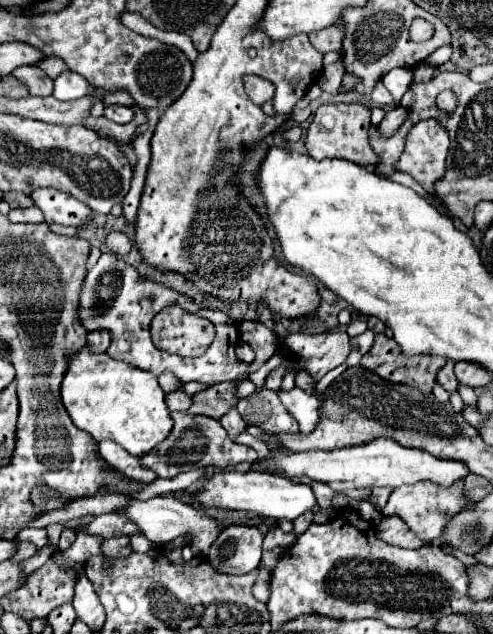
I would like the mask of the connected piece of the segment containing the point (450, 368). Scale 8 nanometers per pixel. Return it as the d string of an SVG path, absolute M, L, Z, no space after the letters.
M446 363L444 369L440 369L438 373L438 383L448 391L448 393L456 393L458 391L458 381L454 377L454 363Z

